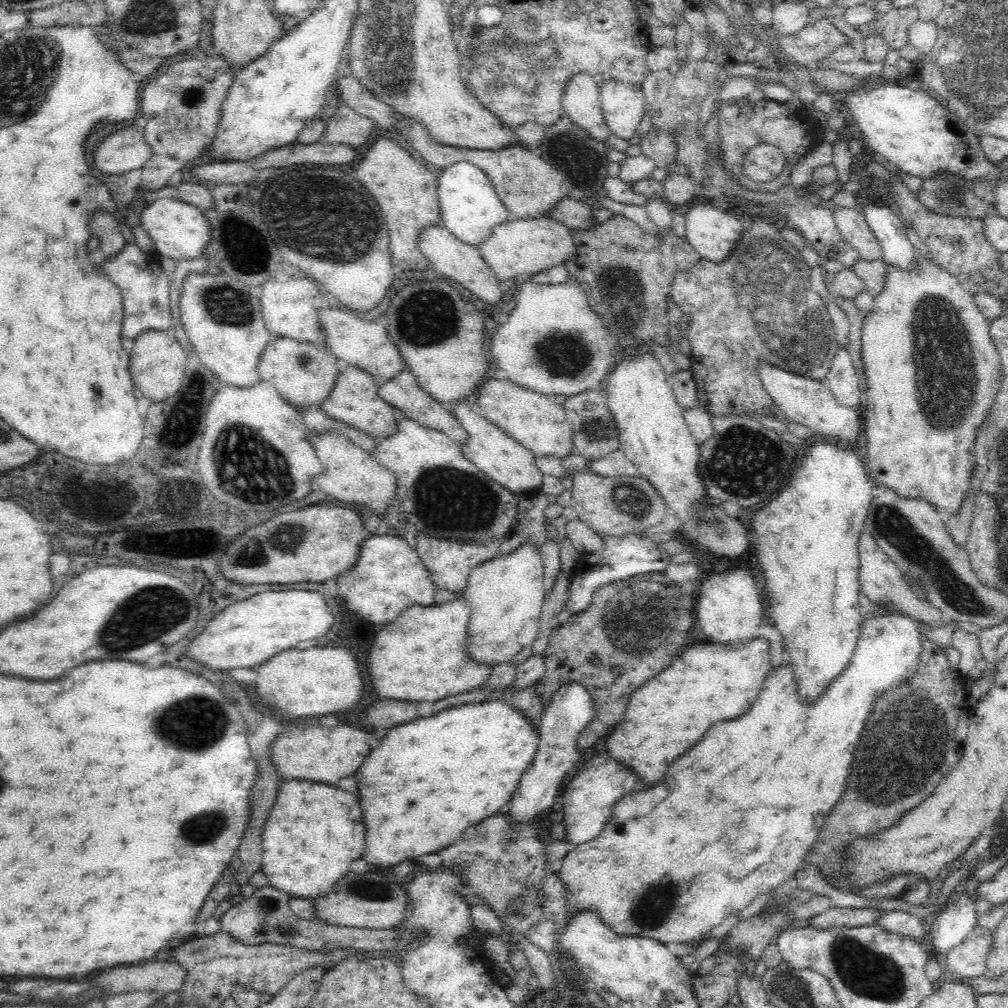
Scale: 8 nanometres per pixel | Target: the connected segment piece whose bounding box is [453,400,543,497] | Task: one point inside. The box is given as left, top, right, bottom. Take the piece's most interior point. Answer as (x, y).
(499, 456)

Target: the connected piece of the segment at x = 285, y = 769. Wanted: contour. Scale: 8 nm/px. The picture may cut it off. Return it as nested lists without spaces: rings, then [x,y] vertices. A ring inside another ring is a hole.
[[[286,724],[282,732],[273,735],[273,739],[268,750],[272,750],[273,764],[282,774],[282,780],[310,780],[336,786],[338,780],[354,774],[368,754],[368,732],[344,724],[336,726],[334,730],[326,730],[320,724]]]

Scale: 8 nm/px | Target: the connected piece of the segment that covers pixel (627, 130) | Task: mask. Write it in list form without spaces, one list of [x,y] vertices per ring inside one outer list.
[[[618,79],[599,86],[600,108],[612,135],[629,140],[646,111],[640,84],[633,85]]]

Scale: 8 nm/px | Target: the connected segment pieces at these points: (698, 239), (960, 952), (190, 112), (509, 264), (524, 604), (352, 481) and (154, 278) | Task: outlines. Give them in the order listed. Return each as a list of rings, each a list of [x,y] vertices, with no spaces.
[[[701,199],[694,201],[690,208],[687,208],[687,213],[684,214],[686,222],[686,242],[694,251],[700,255],[702,259],[710,260],[716,264],[726,260],[734,246],[738,244],[740,236],[742,236],[742,224],[730,216],[728,212],[720,212],[714,206],[706,206]]]
[[[976,931],[968,941],[957,944],[946,952],[947,968],[968,979],[983,975],[987,954],[992,950],[992,937],[988,931]]]
[[[211,55],[206,56],[206,58],[188,58],[188,59],[181,59],[178,62],[174,62],[168,65],[164,70],[163,73],[158,73],[155,77],[145,79],[145,84],[143,89],[140,92],[140,100],[139,100],[139,108],[140,108],[140,119],[144,124],[144,140],[146,144],[150,145],[151,148],[151,157],[150,160],[147,160],[142,167],[142,173],[140,177],[140,189],[137,191],[139,196],[144,200],[142,197],[143,193],[148,191],[155,191],[160,189],[161,191],[165,190],[165,186],[168,184],[168,180],[172,178],[172,174],[177,170],[182,170],[186,164],[194,164],[198,163],[199,161],[203,160],[203,155],[208,150],[208,146],[212,144],[212,140],[214,140],[214,136],[216,136],[216,130],[218,130],[218,122],[220,122],[220,110],[222,110],[222,104],[224,104],[226,100],[226,94],[228,94],[228,88],[230,88],[230,84],[232,84],[232,80],[234,80],[234,76],[236,76],[236,72],[241,70],[242,68],[234,68],[228,65],[228,61],[222,57],[222,55]]]
[[[549,216],[506,221],[496,226],[492,236],[477,246],[482,259],[494,271],[499,281],[527,278],[542,270],[565,265],[576,254],[572,230]]]
[[[530,541],[521,544],[510,554],[501,554],[475,566],[469,572],[463,594],[472,606],[466,640],[466,653],[472,660],[492,666],[502,664],[534,642],[545,600],[543,572],[544,565],[538,547]]]
[[[327,430],[319,435],[311,435],[309,441],[315,448],[316,456],[322,462],[326,472],[314,477],[316,489],[321,489],[342,502],[367,505],[376,514],[384,515],[389,504],[394,503],[397,495],[395,474],[382,466],[371,453],[356,446],[344,433]]]
[[[131,239],[117,256],[106,259],[99,264],[99,271],[103,272],[122,292],[123,321],[121,336],[135,339],[140,333],[156,329],[166,331],[172,326],[170,311],[171,275],[166,274],[158,260],[154,260],[150,253],[144,252]]]

